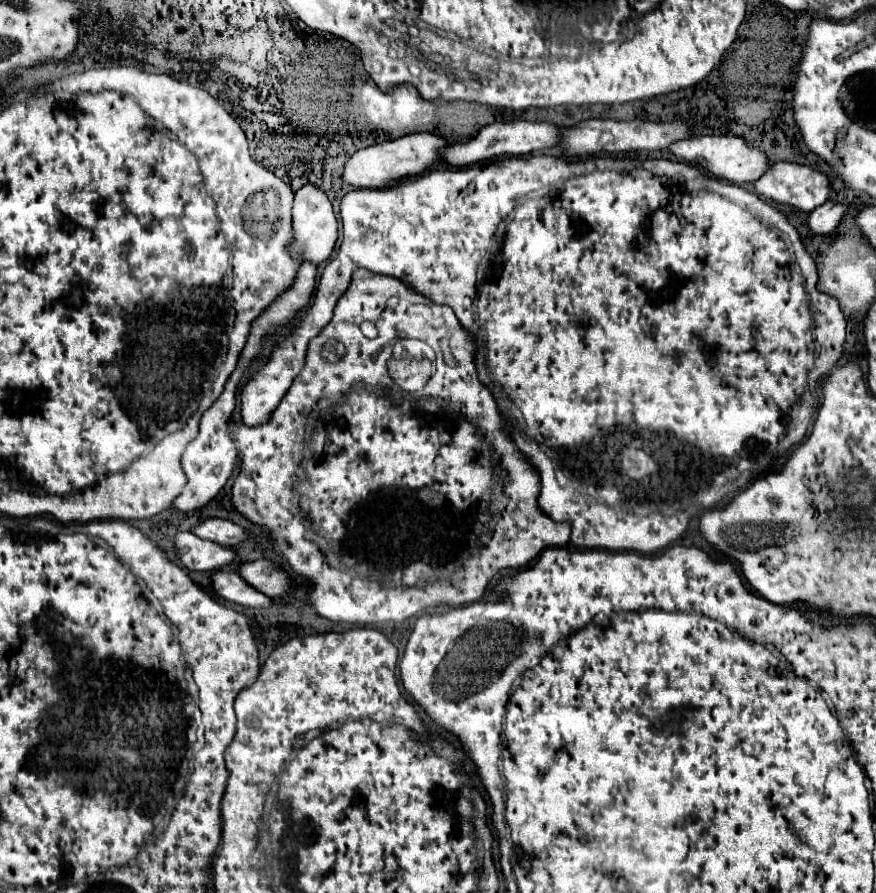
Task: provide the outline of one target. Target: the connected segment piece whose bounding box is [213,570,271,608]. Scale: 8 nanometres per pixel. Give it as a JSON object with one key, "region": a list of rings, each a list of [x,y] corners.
{"region":[[[219,570],[213,576],[213,588],[219,596],[223,596],[229,602],[249,606],[249,608],[269,608],[271,598],[265,596],[259,590],[253,590],[251,584],[247,584],[237,572],[233,570]]]}

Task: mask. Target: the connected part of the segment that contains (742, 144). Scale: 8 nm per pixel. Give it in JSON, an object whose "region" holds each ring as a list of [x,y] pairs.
{"region":[[[695,136],[693,140],[689,138],[689,140],[681,140],[681,142],[673,142],[669,150],[677,158],[683,158],[689,164],[701,166],[709,174],[735,182],[735,184],[753,182],[753,180],[757,180],[757,176],[765,174],[773,166],[763,150],[749,144],[741,136]]]}

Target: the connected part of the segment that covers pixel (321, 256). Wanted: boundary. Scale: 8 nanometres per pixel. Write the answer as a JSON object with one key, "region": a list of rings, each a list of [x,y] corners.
{"region":[[[305,184],[297,190],[295,202],[293,202],[293,230],[295,230],[295,242],[291,244],[291,254],[297,256],[297,250],[303,250],[303,256],[307,262],[321,264],[327,260],[335,248],[337,242],[337,218],[333,214],[331,200],[327,198],[325,190],[317,184]]]}

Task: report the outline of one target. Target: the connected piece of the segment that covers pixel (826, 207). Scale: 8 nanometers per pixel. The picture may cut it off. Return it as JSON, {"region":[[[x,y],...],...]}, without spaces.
{"region":[[[827,200],[825,204],[821,204],[819,208],[815,208],[809,214],[807,222],[809,222],[809,228],[813,234],[831,234],[841,224],[845,214],[847,214],[845,204],[837,204],[837,202]]]}

